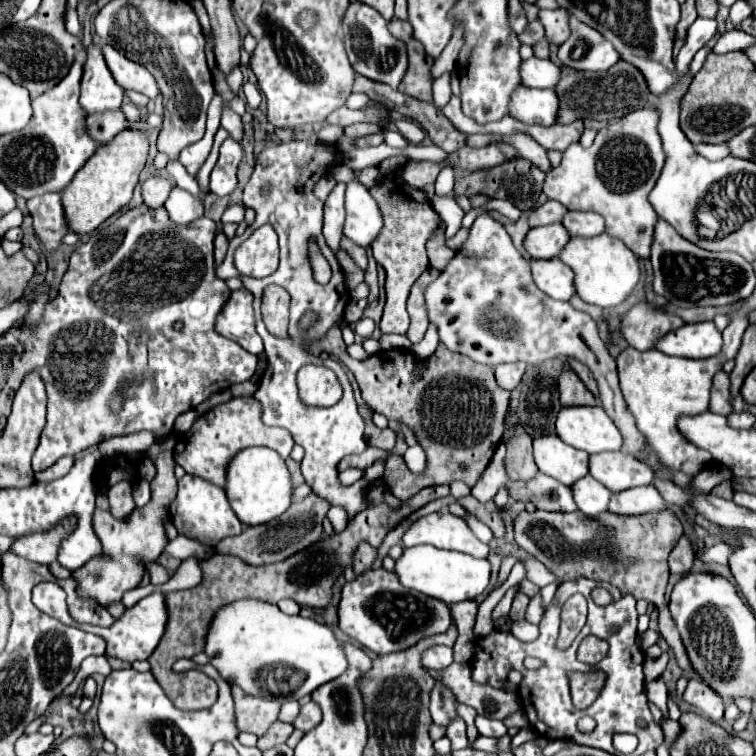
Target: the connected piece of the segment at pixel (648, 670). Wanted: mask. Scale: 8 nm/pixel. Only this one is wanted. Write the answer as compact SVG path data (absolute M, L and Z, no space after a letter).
M665 652L656 658L656 660L646 660L644 662L644 676L646 676L646 682L652 682L652 680L658 680L666 668L666 662L668 662L668 653Z

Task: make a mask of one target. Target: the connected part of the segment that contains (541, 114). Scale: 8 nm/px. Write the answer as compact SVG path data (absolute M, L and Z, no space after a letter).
M518 86L510 100L510 116L516 116L524 124L554 126L558 122L560 100L554 90L532 90Z

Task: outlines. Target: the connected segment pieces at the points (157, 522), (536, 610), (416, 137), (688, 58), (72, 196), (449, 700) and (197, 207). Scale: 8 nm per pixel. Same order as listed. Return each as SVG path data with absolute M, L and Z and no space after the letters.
M160 452L160 456L154 458L156 476L150 483L151 500L148 506L136 508L128 518L116 520L110 510L96 508L92 516L92 528L102 544L102 556L92 558L86 562L80 570L72 572L72 578L78 582L78 596L80 598L92 598L100 606L110 606L114 602L120 602L122 596L136 588L144 576L144 564L158 560L164 546L168 544L162 518L168 514L168 506L176 496L176 476L174 476L174 454L172 452Z
M538 594L538 596L534 596L534 598L530 600L530 604L528 604L526 609L525 619L528 622L532 622L532 624L540 624L542 614L544 614L544 610L542 610L542 598L540 598L540 594Z
M398 118L398 120L394 120L394 126L396 126L398 132L400 132L404 138L408 138L412 144L420 144L420 140L422 140L422 130L420 130L420 126L418 126L416 122L406 120L406 118Z
M698 18L690 28L688 28L688 38L686 44L682 46L678 58L676 58L676 66L678 72L688 72L688 66L694 58L694 54L706 46L706 42L716 34L716 18Z
M126 128L110 144L100 146L94 152L94 156L74 176L72 184L68 184L68 188L64 188L62 192L64 210L66 210L68 226L72 228L72 232L80 236L90 234L104 220L118 214L124 206L130 204L132 192L138 184L146 158L148 158L148 136L142 130Z
M436 680L432 686L432 692L430 692L430 714L432 714L432 720L436 722L436 726L448 728L452 718L458 716L456 706L458 706L458 700L450 692L450 688L444 682Z
M174 188L164 204L170 220L174 224L190 224L192 220L200 218L204 208L202 208L202 200L190 196L186 190L182 188Z

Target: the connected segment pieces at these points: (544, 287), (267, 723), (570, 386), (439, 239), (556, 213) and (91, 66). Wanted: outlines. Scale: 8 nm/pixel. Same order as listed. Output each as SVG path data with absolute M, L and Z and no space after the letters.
M560 258L532 260L532 276L536 286L556 300L568 302L576 294L574 272Z
M232 684L232 698L238 730L252 732L260 738L278 720L282 704L274 698L268 700L262 696L248 696L242 688L236 688L236 684Z
M564 372L558 380L562 406L596 406L596 396L584 386L584 382L572 372Z
M444 230L438 232L432 240L428 240L428 258L430 258L430 264L432 268L436 268L438 272L444 272L444 268L448 266L448 262L452 260L452 256L456 254L453 250L450 250L446 244L444 244Z
M548 200L546 204L542 204L540 208L536 208L530 214L530 226L548 226L548 224L556 224L562 222L566 208L560 202Z
M92 44L88 48L88 60L84 64L84 74L82 74L80 106L86 110L86 114L120 110L122 98L124 92L116 84L114 76L108 72L100 46Z

